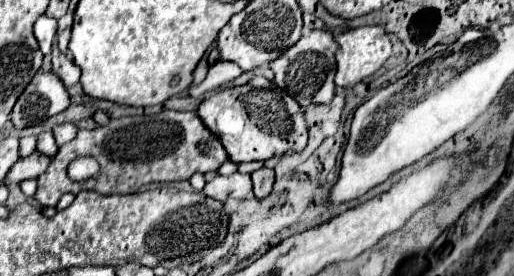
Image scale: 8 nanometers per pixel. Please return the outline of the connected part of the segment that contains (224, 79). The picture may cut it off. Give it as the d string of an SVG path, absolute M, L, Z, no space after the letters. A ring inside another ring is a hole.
M218 60L214 66L210 66L208 74L206 74L206 80L194 88L190 88L190 96L192 98L204 98L210 90L222 86L222 84L228 84L232 82L234 78L238 78L242 72L240 68L236 68L236 64L232 62L222 62Z

